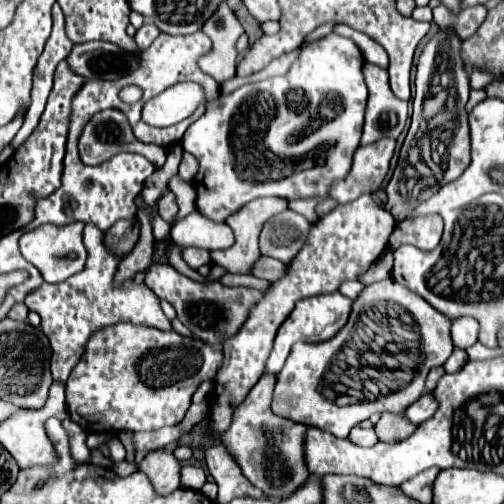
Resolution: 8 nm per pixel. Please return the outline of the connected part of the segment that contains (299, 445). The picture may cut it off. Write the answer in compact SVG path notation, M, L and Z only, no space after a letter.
M265 373L257 385L249 391L247 399L235 409L231 427L221 435L221 441L229 447L235 461L243 469L243 475L273 501L289 497L297 491L309 477L309 471L303 461L303 441L305 425L293 423L291 419L279 417L271 411L273 387L277 375Z

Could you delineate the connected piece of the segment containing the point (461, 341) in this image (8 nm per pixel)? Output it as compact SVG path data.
M457 317L451 321L451 339L459 349L467 349L477 341L479 323L473 317Z

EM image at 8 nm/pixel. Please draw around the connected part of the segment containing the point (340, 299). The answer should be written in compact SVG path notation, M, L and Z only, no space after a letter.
M339 291L335 293L325 293L325 295L317 295L317 297L307 297L307 299L301 299L293 313L285 319L285 323L279 327L277 331L277 337L275 337L275 347L267 359L267 371L273 371L273 373L279 373L293 343L297 341L305 341L305 343L319 343L319 341L327 341L331 339L349 319L349 313L351 313L351 299L341 295Z

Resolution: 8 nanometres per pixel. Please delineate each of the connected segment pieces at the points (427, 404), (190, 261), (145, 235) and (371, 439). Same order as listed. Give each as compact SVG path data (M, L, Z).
M425 393L417 403L413 403L411 407L407 407L405 417L407 417L411 423L419 425L419 423L423 423L425 419L429 419L429 417L435 413L435 409L437 409L437 401L431 397L431 393Z
M187 247L187 265L191 269L197 269L207 263L209 263L209 251L201 251L197 247Z
M139 213L137 215L139 221L141 221L141 239L137 243L137 247L119 263L117 267L117 273L115 273L115 284L119 285L125 279L141 273L141 271L147 271L149 265L151 265L151 255L153 255L153 233L151 233L151 223L149 223L149 217L145 213Z
M355 427L353 429L353 437L359 445L365 445L365 447L371 447L377 443L377 435L373 429L361 429L361 427Z

